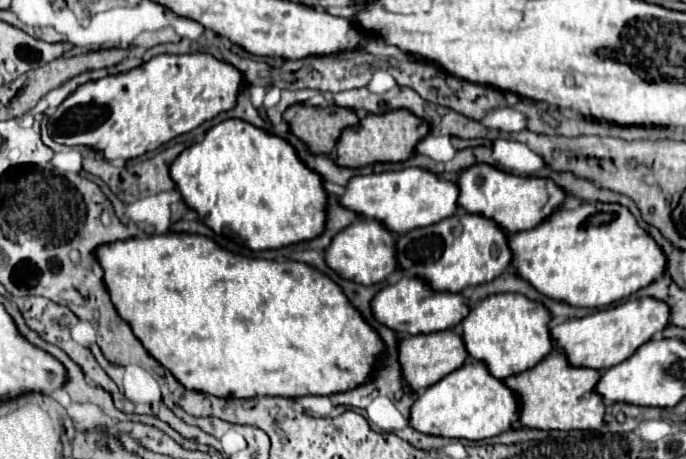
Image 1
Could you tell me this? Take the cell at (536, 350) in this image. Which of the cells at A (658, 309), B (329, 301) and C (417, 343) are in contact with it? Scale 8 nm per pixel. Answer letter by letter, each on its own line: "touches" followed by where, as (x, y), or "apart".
A: touches (552, 339)
B: apart
C: touches (464, 343)

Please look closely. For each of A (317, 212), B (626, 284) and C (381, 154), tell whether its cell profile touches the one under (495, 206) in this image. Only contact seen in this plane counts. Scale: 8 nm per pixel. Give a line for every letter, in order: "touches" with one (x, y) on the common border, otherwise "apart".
A: apart
B: touches (535, 226)
C: apart

